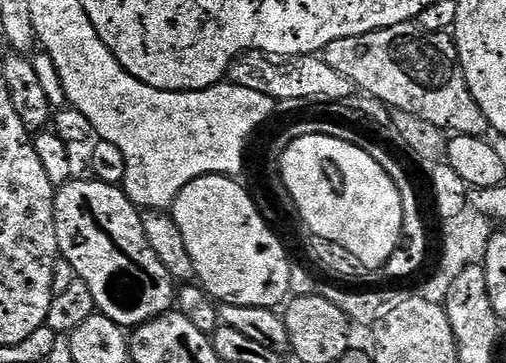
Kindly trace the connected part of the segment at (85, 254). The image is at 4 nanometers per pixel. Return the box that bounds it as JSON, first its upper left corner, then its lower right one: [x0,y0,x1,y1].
[55,179,177,330]

